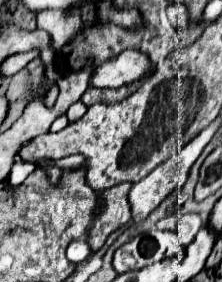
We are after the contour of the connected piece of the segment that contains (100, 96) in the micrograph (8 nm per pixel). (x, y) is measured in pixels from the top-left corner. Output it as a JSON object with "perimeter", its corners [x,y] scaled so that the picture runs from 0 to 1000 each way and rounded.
{"perimeter":[[[685,259],[649,266],[631,287],[604,287],[604,294],[586,294],[586,301],[550,301],[541,316],[432,316],[432,309],[396,309],[387,330],[369,337],[369,365],[378,365],[387,379],[405,379],[405,372],[423,372],[423,365],[541,365],[541,358],[559,358],[568,344],[586,344],[676,266],[685,266]]]}

